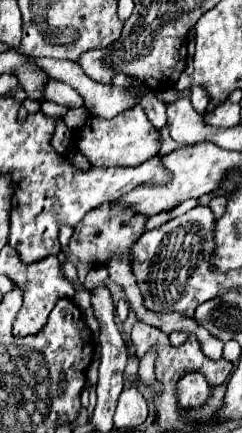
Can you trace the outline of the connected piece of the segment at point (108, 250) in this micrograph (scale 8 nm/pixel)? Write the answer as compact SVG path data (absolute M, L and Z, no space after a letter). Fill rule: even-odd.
M116 202L98 206L96 210L90 210L80 224L74 226L74 234L68 242L68 250L72 256L76 256L80 262L84 264L96 264L96 266L104 266L110 274L110 278L122 286L122 290L126 292L126 300L130 304L130 308L136 312L136 316L146 322L152 324L156 328L160 328L162 332L170 334L174 330L184 330L190 334L196 334L202 346L202 352L210 358L210 360L220 360L222 358L222 342L218 338L212 338L212 334L208 334L208 330L204 330L202 326L198 326L198 322L194 318L184 318L184 314L176 314L176 312L168 312L168 314L156 314L154 310L144 310L144 298L140 294L140 288L136 284L136 278L132 274L132 266L128 266L128 246L132 246L132 242L136 242L136 238L140 238L140 234L144 234L144 226L146 226L148 218L144 218L142 214L132 214L132 210L116 210Z

